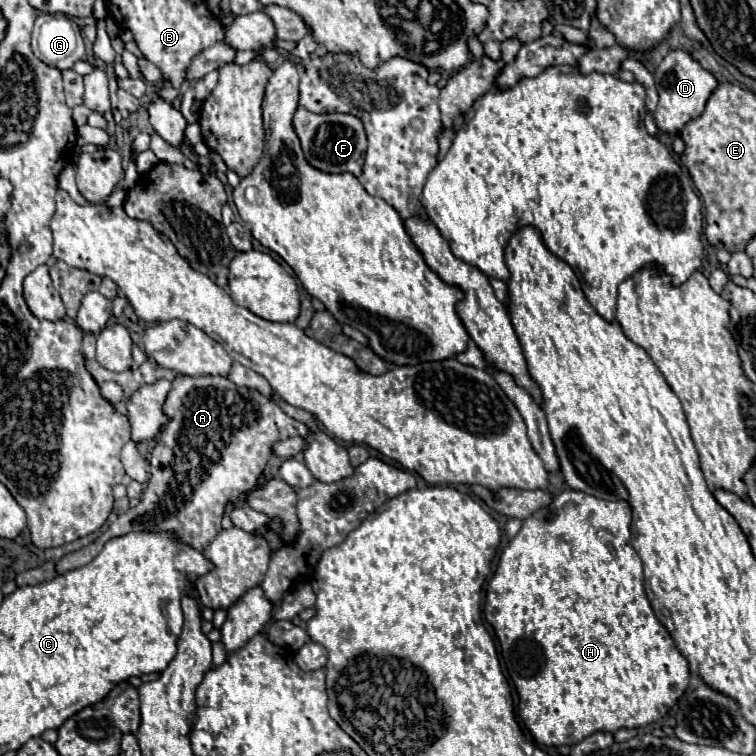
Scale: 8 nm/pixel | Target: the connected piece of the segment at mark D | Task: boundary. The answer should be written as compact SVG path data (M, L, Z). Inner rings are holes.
M684 50L668 52L666 58L660 62L660 66L656 68L654 80L656 80L656 88L658 88L658 96L660 96L658 108L654 112L654 120L656 120L658 128L668 134L676 134L678 130L682 130L682 126L688 120L698 118L704 112L704 106L706 106L708 98L712 96L712 92L718 88L716 76L712 72L704 70L700 66L700 62L694 60Z

